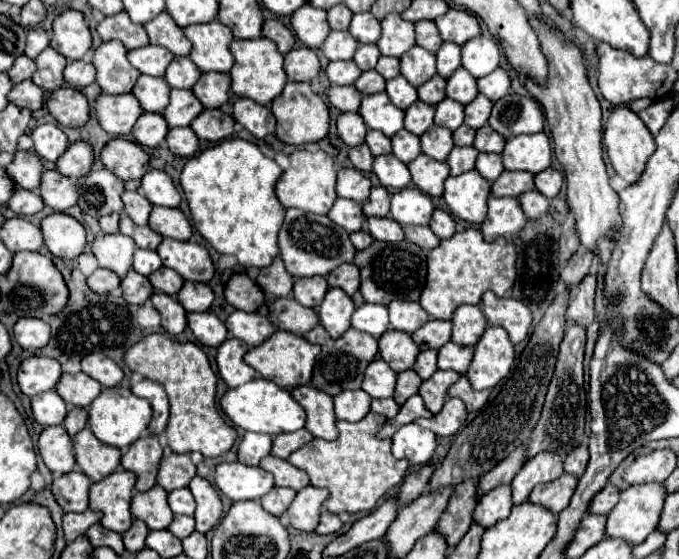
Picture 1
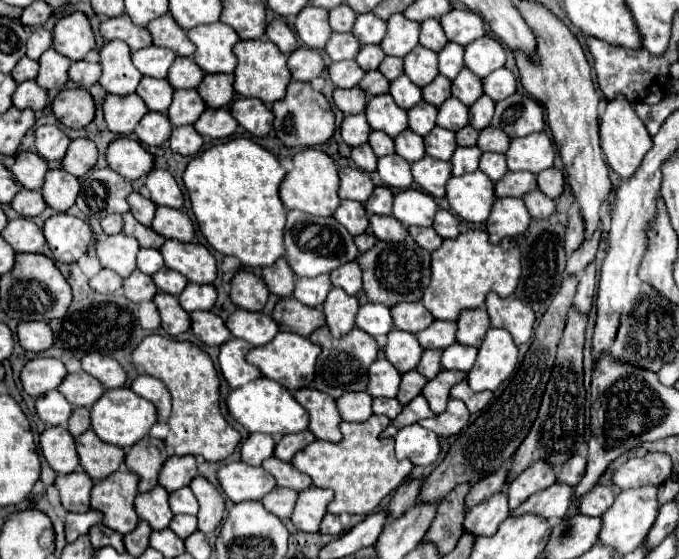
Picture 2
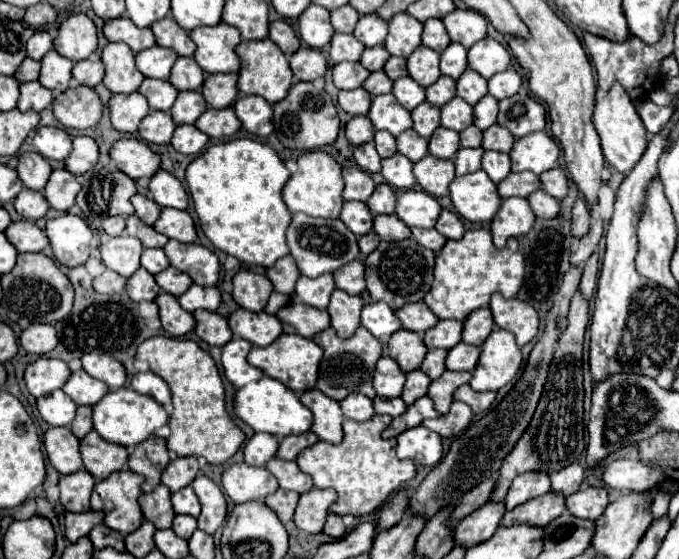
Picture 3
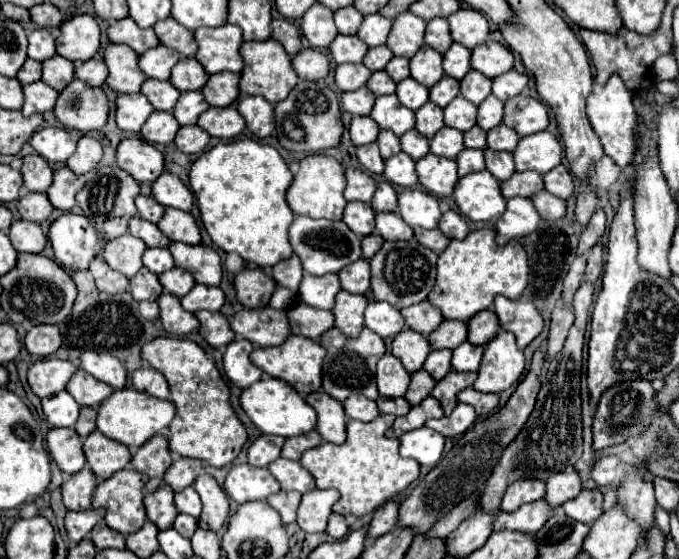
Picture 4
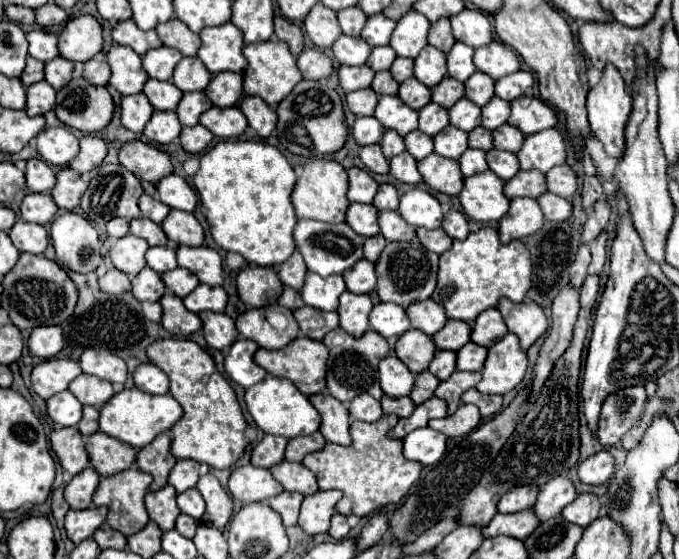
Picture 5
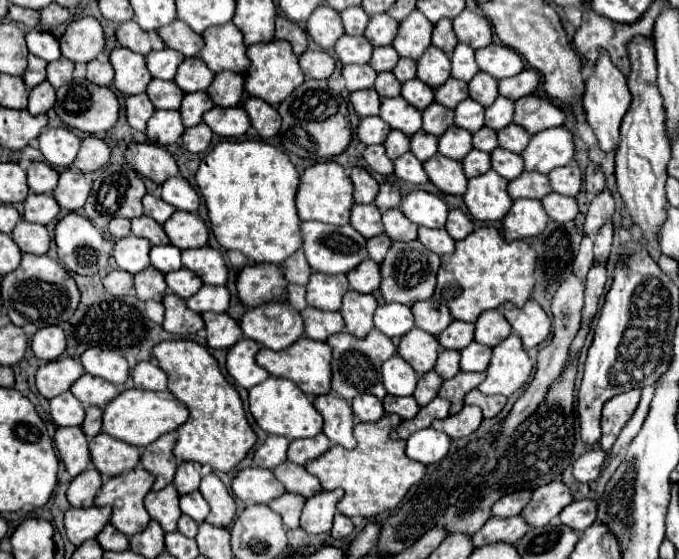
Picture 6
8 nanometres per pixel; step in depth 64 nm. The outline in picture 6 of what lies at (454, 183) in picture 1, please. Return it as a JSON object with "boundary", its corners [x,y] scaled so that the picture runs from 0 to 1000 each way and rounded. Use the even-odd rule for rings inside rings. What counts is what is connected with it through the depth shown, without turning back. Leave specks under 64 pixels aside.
{"boundary":[[[728,304],[689,322],[689,340],[683,347],[683,365],[695,390],[710,397],[739,394],[754,369],[754,354],[745,343],[748,322],[742,322]]]}

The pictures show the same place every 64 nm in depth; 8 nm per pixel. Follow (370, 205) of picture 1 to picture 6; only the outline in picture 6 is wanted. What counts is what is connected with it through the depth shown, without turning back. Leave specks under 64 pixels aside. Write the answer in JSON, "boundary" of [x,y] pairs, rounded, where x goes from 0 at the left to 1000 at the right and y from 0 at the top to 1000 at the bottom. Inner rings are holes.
{"boundary":[[[566,326],[566,329],[560,333],[560,343],[557,343],[551,365],[554,365],[563,379],[566,379],[566,376],[574,376],[574,372],[586,372],[586,365],[589,365],[589,340],[586,340],[580,329]]]}

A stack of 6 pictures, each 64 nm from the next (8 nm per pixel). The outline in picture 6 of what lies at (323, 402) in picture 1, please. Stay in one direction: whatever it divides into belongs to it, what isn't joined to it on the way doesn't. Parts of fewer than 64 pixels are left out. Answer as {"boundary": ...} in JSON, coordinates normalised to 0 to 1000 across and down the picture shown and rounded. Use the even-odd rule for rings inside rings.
{"boundary":[[[489,701],[462,712],[465,733],[477,748],[477,776],[486,784],[489,794],[501,794],[507,801],[521,801],[524,787],[518,780],[521,766],[521,741],[510,716],[501,716]]]}

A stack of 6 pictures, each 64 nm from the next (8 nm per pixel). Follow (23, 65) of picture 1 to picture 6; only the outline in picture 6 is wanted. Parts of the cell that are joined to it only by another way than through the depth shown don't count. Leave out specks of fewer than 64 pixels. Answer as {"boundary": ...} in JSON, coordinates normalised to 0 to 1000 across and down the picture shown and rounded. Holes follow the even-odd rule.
{"boundary":[[[44,97],[41,100],[41,122],[38,122],[38,132],[32,140],[35,140],[35,147],[38,147],[41,157],[56,154],[59,147],[68,143],[68,111]]]}

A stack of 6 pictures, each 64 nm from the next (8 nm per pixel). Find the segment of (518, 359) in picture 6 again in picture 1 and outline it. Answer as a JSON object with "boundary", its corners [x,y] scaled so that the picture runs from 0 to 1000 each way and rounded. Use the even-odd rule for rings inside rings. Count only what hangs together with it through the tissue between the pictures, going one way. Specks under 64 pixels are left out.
{"boundary":[[[719,583],[713,590],[713,597],[707,601],[704,615],[698,619],[698,640],[689,655],[689,680],[695,687],[698,698],[716,698],[716,694],[728,694],[754,658],[757,651],[757,615],[748,608],[748,597],[742,594],[742,587],[730,587],[730,583]]]}

